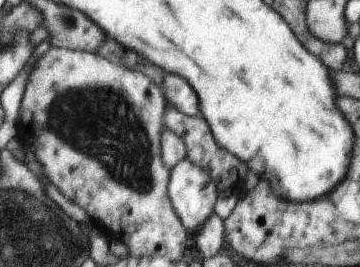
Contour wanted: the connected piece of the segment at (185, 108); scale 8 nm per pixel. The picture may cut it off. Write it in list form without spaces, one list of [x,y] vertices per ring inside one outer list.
[[[166,74],[162,86],[163,96],[170,106],[174,106],[178,112],[187,116],[200,116],[198,98],[186,80],[174,74]]]

